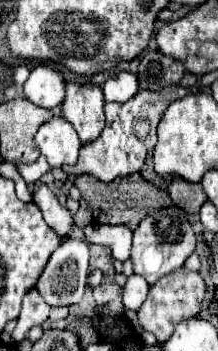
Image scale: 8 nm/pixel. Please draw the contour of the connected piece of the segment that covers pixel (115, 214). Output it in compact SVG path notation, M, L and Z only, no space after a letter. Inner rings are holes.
M139 173L119 177L111 183L103 183L91 175L79 175L79 177L75 177L75 187L81 191L81 197L93 211L93 221L99 225L127 225L133 231L135 225L139 225L139 221L143 217L147 217L149 213L153 213L161 207L171 205L169 193L163 189L157 189L155 185L145 181Z

